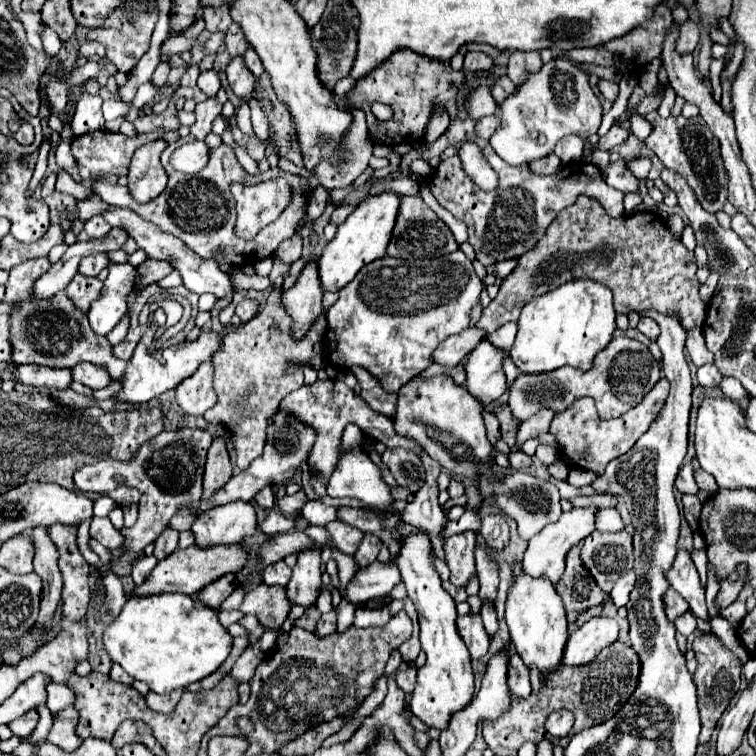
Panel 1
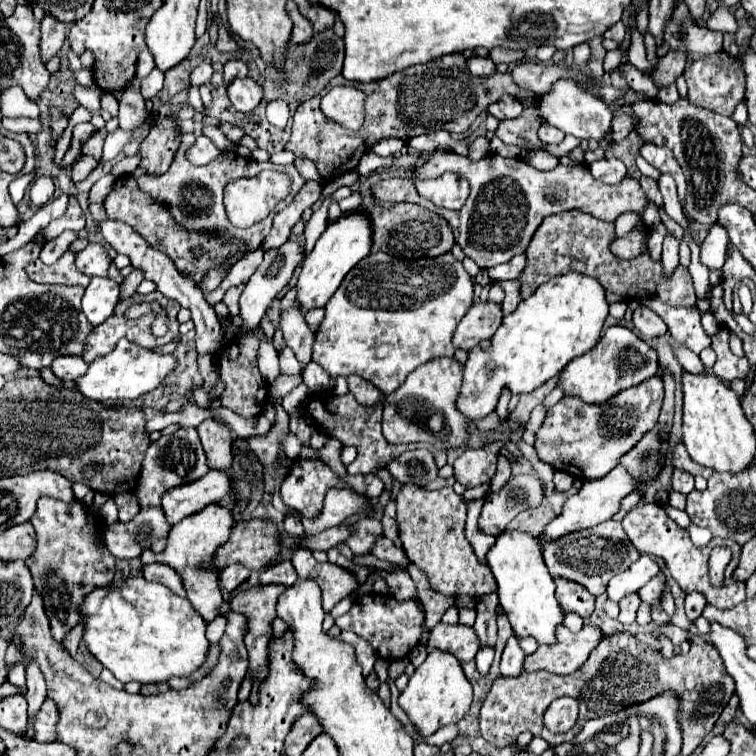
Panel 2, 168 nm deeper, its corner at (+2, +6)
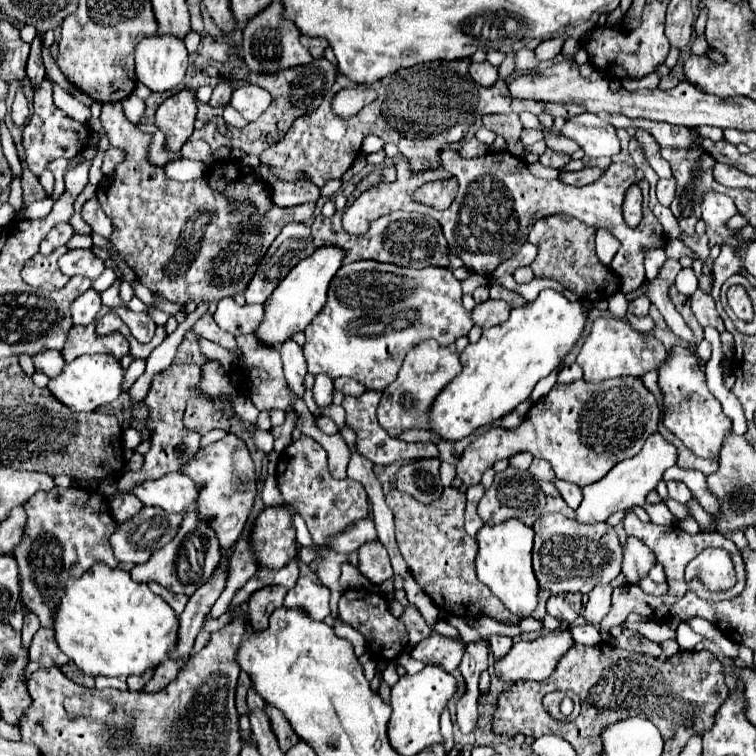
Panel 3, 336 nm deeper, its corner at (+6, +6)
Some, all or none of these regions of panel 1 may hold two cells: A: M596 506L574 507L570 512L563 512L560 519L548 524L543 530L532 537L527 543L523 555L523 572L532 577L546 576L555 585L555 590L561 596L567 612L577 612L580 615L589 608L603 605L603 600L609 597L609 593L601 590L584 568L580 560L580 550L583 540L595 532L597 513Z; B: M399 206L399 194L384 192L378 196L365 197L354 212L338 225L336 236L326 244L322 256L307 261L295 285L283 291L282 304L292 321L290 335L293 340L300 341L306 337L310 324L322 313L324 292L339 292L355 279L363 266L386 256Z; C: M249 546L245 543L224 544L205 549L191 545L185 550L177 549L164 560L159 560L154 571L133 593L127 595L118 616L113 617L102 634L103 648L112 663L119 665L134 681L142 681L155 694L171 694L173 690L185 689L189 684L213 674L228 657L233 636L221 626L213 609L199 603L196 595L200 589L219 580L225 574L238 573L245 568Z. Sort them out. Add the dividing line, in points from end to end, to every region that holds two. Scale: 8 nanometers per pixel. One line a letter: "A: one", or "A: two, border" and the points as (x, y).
A: two, border (582, 542), (579, 541), (575, 544), (565, 555), (563, 572), (555, 585)
B: two, border (316, 260), (319, 285), (325, 291)
C: two, border (132, 594), (151, 595), (162, 592), (181, 592), (195, 597)

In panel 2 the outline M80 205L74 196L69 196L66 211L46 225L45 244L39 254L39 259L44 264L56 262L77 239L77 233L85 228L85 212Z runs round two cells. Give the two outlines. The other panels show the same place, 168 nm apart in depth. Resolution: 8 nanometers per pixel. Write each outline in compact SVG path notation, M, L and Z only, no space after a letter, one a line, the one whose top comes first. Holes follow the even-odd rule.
M69 196L69 202L66 211L59 218L51 220L44 229L45 241L57 238L64 231L73 231L75 233L83 230L86 225L85 212L80 207L79 201L74 196Z
M64 231L53 240L45 241L41 248L39 259L46 265L56 262L64 252L68 251L70 245L77 239L77 233L73 231Z

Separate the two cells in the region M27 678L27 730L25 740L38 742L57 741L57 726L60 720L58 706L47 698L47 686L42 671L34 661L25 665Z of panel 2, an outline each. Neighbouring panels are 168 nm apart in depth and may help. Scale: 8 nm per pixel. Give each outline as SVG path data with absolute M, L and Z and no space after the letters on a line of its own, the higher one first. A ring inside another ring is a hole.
M34 661L25 665L25 672L27 678L27 730L23 735L25 740L33 740L35 735L34 718L40 711L42 703L47 697L47 686L42 671L39 670Z
M47 698L42 703L40 711L34 718L35 735L33 740L38 742L57 741L57 726L60 720L58 706L51 698Z

